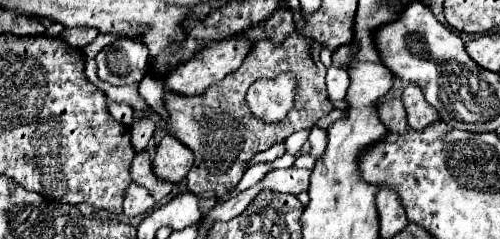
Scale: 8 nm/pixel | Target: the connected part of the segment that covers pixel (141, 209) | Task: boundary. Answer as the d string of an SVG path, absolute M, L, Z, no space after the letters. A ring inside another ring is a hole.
M131 183L127 187L125 193L125 201L123 201L123 213L129 217L137 217L137 215L145 215L149 211L153 211L155 207L155 199L141 187Z

